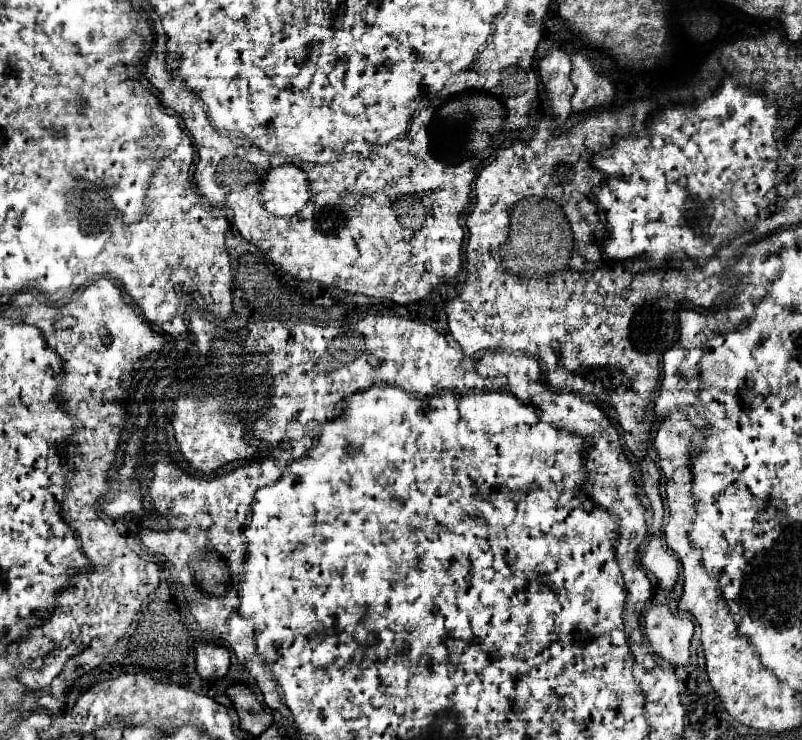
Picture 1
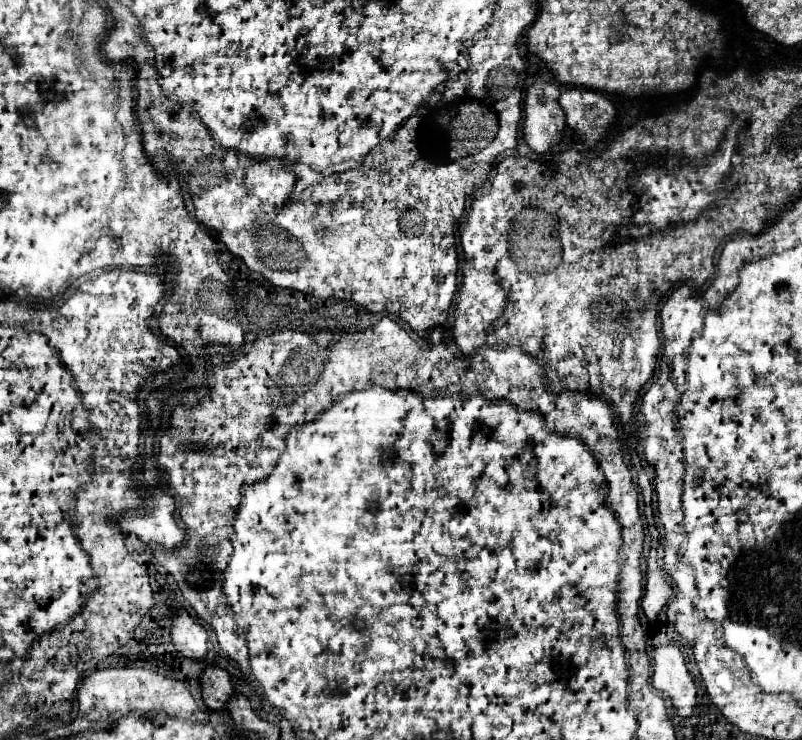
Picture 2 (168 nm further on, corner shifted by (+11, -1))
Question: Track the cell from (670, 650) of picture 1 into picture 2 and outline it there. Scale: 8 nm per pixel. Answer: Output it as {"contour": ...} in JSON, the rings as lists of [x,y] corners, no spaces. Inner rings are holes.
{"contour":[[[665,645],[653,649],[653,687],[671,699],[671,707],[683,719],[689,719],[695,711],[697,687],[685,667],[681,651]]]}

